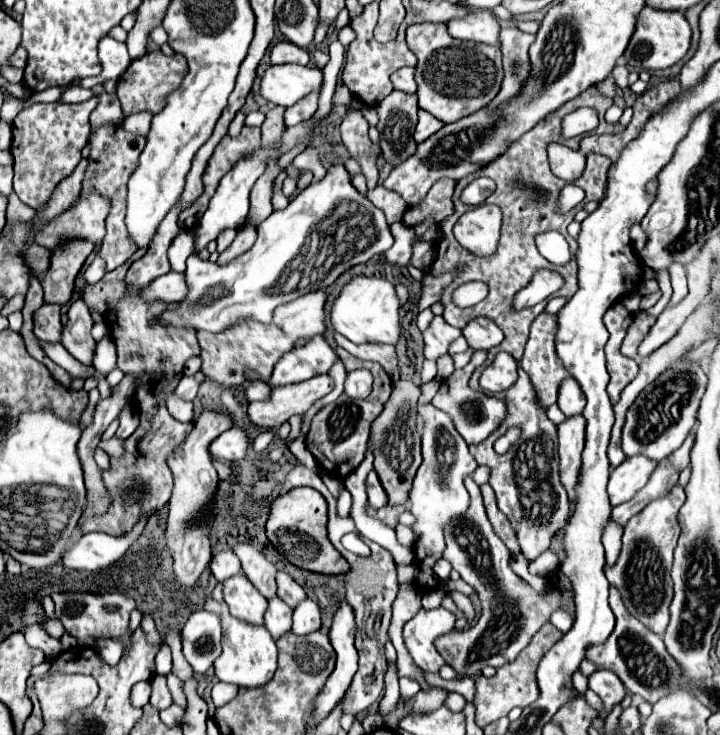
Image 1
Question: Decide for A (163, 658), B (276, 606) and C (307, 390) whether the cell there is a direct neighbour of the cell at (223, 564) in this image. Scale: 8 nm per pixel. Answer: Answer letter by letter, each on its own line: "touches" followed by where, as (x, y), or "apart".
A: apart
B: apart
C: apart

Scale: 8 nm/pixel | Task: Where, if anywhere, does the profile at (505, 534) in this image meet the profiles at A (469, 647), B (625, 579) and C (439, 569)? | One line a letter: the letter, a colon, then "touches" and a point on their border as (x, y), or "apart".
A: touches (491, 524)
B: apart
C: apart

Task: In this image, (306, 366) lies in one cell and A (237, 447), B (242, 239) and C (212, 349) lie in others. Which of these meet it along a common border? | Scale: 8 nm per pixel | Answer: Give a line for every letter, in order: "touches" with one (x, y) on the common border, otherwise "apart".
A: apart
B: apart
C: touches (276, 363)

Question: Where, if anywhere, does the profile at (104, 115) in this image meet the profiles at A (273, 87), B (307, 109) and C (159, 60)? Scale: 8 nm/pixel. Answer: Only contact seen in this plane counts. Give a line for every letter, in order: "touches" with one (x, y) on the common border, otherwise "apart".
A: apart
B: apart
C: touches (119, 102)

